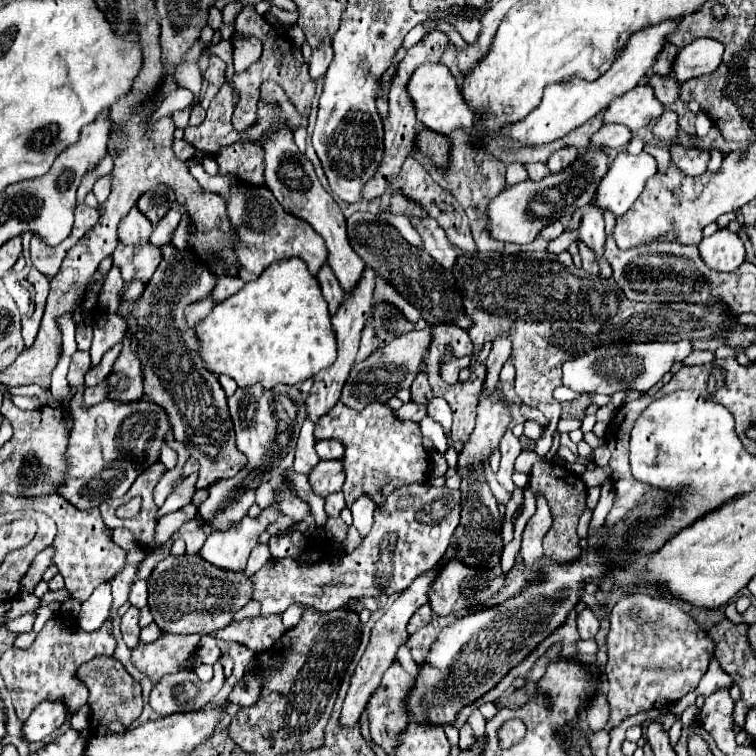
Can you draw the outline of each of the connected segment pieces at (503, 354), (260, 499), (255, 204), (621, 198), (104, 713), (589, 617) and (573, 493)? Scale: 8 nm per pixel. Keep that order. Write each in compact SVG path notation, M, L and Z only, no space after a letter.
M500 337L492 343L492 351L486 359L486 381L484 381L486 391L494 391L494 387L498 385L498 375L500 375L502 365L510 357L510 349L512 349L512 343L504 337Z
M262 483L258 489L256 489L256 503L260 509L268 507L274 499L274 485L272 483Z
M202 163L190 165L190 173L204 191L218 193L220 197L224 197L232 229L236 231L234 245L236 245L236 257L242 269L246 269L252 275L260 275L270 263L286 259L286 257L300 257L308 265L312 275L316 275L320 265L324 265L326 261L324 239L310 225L306 225L306 221L298 219L292 213L286 213L266 185L248 185L232 173L226 173L226 175L220 173L212 177L204 171Z
M620 151L598 185L596 191L598 207L610 209L614 215L624 215L654 173L656 173L654 155L646 151L638 155Z
M108 655L94 657L92 661L84 663L78 669L78 677L86 683L90 689L88 703L92 707L92 731L112 731L112 733L123 733L140 717L142 713L142 689L136 685L136 681L128 675L124 665Z
M588 607L578 615L576 623L578 623L580 639L594 639L596 633L598 633L598 629L600 629L600 621L596 619L596 615Z
M536 463L530 471L530 489L534 495L544 495L550 511L552 511L552 527L544 535L544 557L550 559L554 565L568 565L576 559L580 559L582 549L578 545L578 535L576 535L576 525L580 515L586 509L586 485L584 481L568 471L562 465L556 463Z

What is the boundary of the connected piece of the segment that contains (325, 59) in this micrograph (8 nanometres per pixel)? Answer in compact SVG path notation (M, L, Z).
M326 37L326 39L320 43L320 47L312 51L310 77L312 77L314 81L320 81L320 79L326 75L332 59L334 59L334 51L332 51L332 45L330 45L330 41L328 41L328 37Z

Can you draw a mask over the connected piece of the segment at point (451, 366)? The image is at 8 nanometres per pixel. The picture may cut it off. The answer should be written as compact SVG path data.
M446 355L446 361L444 361L444 365L442 365L442 379L444 379L446 383L456 383L456 381L458 381L458 371L460 371L462 367L470 365L470 362L470 356L464 356L462 359L454 359L454 357Z

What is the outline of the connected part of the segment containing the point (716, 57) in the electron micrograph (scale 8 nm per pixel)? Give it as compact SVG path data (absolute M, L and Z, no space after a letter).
M700 37L692 41L690 45L682 47L676 57L676 65L674 65L676 79L684 83L692 77L712 73L720 65L722 53L724 53L724 45L720 45L720 41L716 39Z

